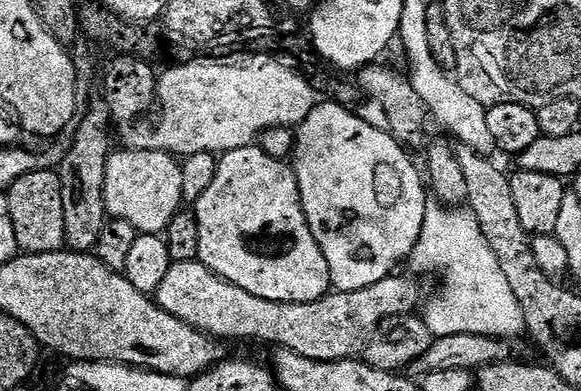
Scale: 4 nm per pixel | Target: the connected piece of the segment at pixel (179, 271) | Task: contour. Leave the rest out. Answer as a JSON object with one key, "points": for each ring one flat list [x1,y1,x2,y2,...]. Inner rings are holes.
{"points":[[190,260,172,263,169,274,165,274,165,282,161,282,161,286,153,293,153,299,169,314,173,314,173,318,181,318,181,322,189,322,189,326,224,342,260,340,263,344,288,348,293,350,293,354,301,354,305,358,346,360,360,351,365,337,374,332,381,321,391,316,406,316,420,307,418,286,399,275,386,276,381,282,373,282,373,286,365,286,365,290,335,290,317,302,269,302,269,298,257,298,257,294,249,294,249,290,241,290,241,286,233,286,229,281,221,279,198,260]]}

